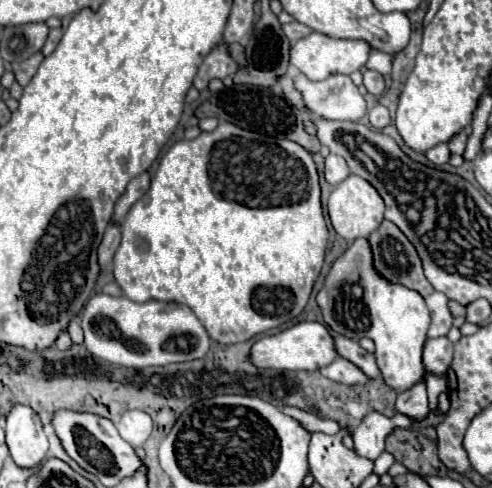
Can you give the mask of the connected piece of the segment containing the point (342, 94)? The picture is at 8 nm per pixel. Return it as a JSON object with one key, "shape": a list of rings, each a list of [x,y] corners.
{"shape":[[[297,74],[293,84],[303,96],[303,104],[313,118],[357,122],[365,114],[363,96],[345,74],[335,74],[321,82],[313,82],[307,80],[307,76]]]}

